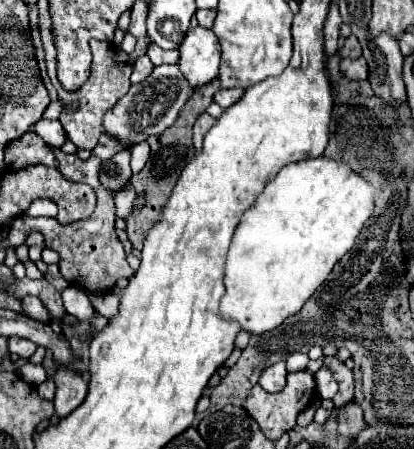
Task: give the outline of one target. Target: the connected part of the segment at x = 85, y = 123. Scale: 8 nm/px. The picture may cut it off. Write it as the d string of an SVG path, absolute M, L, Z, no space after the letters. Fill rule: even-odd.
M91 40L91 50L93 50L93 62L91 62L91 74L87 78L87 82L77 90L77 92L67 92L61 90L61 84L55 80L55 90L59 96L59 102L63 102L63 112L59 116L59 122L63 124L63 130L67 134L67 138L77 146L77 148L85 148L85 150L93 150L97 146L99 136L103 134L101 130L101 122L103 122L103 114L117 104L117 100L121 96L127 94L131 82L131 68L115 68L115 48L111 42L103 42L103 40ZM73 102L79 102L75 112L69 112L69 106Z

